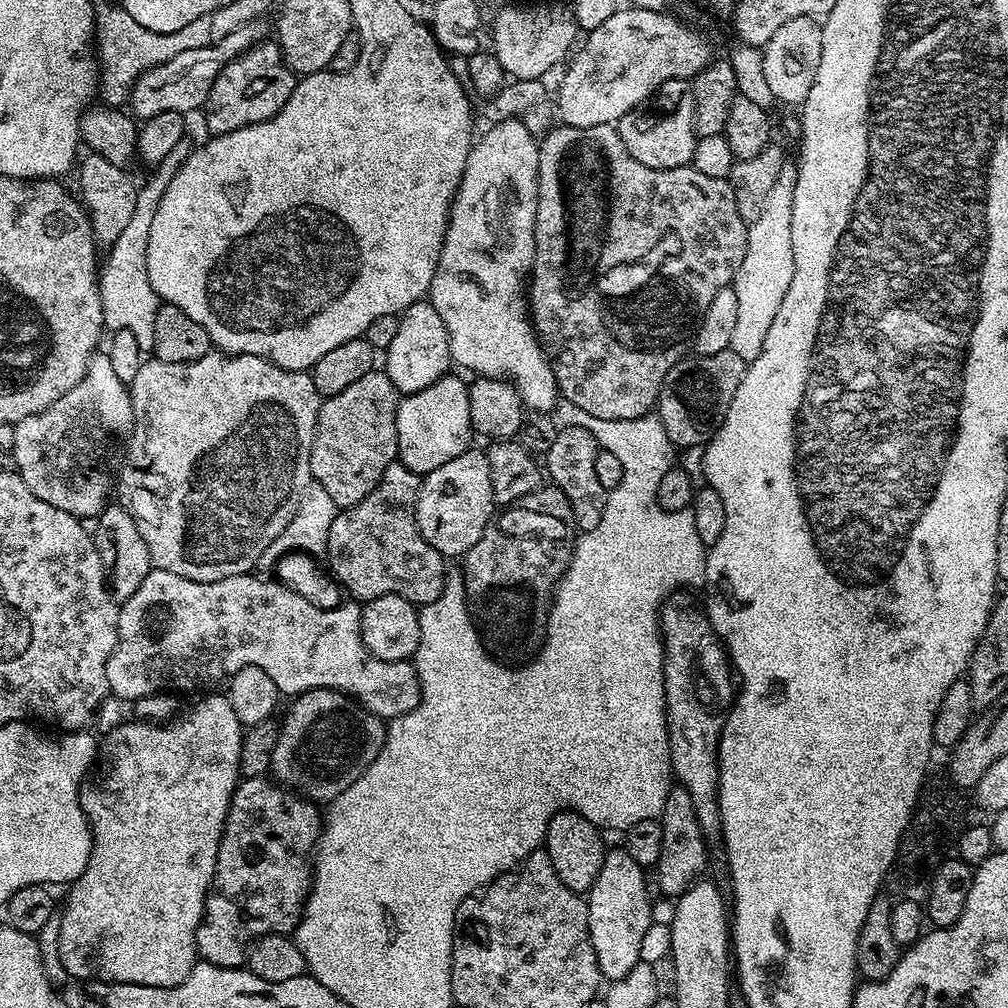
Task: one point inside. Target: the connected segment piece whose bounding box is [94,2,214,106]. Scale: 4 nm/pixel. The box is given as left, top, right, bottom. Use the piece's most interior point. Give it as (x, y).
(126, 49)

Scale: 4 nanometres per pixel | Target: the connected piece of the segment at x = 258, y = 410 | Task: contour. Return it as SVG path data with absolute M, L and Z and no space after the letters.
M213 350L202 358L185 364L148 359L138 366L138 374L134 374L128 384L134 422L132 435L127 441L128 453L124 456L124 465L121 468L119 465L118 468L119 507L125 508L136 519L138 530L150 550L153 569L161 568L170 574L178 574L182 578L198 582L214 582L251 573L259 565L266 546L270 546L270 542L274 542L274 538L278 538L278 534L286 530L306 490L314 483L310 470L310 454L312 444L316 441L316 423L322 397L308 372L291 372L261 356L230 356Z

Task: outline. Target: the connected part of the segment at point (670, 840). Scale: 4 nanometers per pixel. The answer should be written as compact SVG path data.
M673 785L670 794L667 795L659 821L662 826L662 854L658 854L654 875L666 895L679 898L691 884L695 884L705 875L709 841L702 826L698 826L698 814L694 814L690 794L680 785Z

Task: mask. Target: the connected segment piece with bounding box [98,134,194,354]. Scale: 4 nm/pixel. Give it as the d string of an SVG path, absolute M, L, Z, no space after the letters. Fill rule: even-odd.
M185 134L174 146L174 150L170 150L170 154L166 154L166 158L162 158L162 162L151 169L152 177L148 184L141 183L136 193L134 218L130 218L126 230L122 230L122 234L107 249L108 257L105 260L103 257L102 269L98 274L105 329L130 330L144 354L152 352L154 318L162 303L154 286L150 286L150 274L146 270L146 246L150 238L150 225L154 223L154 214L158 210L158 202L162 202L162 194L166 194L166 186L170 186L170 178L178 174L178 170L193 151L192 136Z

